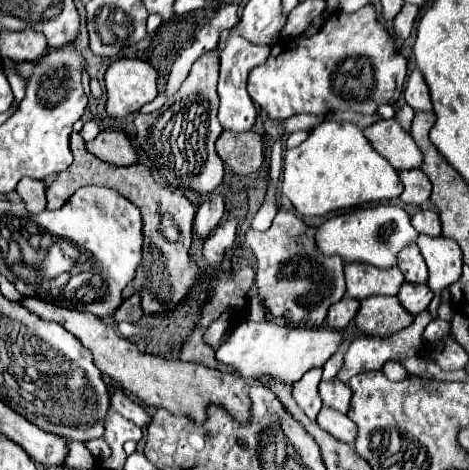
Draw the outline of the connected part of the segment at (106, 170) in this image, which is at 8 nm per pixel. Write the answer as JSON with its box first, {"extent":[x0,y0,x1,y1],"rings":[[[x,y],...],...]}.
{"extent":[47,130,197,312],"rings":[[[75,130],[71,134],[71,152],[73,152],[73,164],[59,172],[55,182],[47,186],[47,206],[61,206],[67,198],[75,194],[81,186],[106,186],[117,190],[121,196],[129,198],[135,206],[141,208],[143,216],[143,262],[137,268],[135,280],[127,286],[125,298],[133,294],[135,290],[141,292],[141,304],[145,312],[163,312],[171,310],[191,288],[197,270],[191,262],[189,248],[191,248],[191,222],[195,216],[193,204],[181,194],[171,192],[169,188],[157,184],[149,172],[147,166],[131,164],[131,166],[114,166],[101,162],[93,154],[89,154],[83,146],[83,138]]]}

